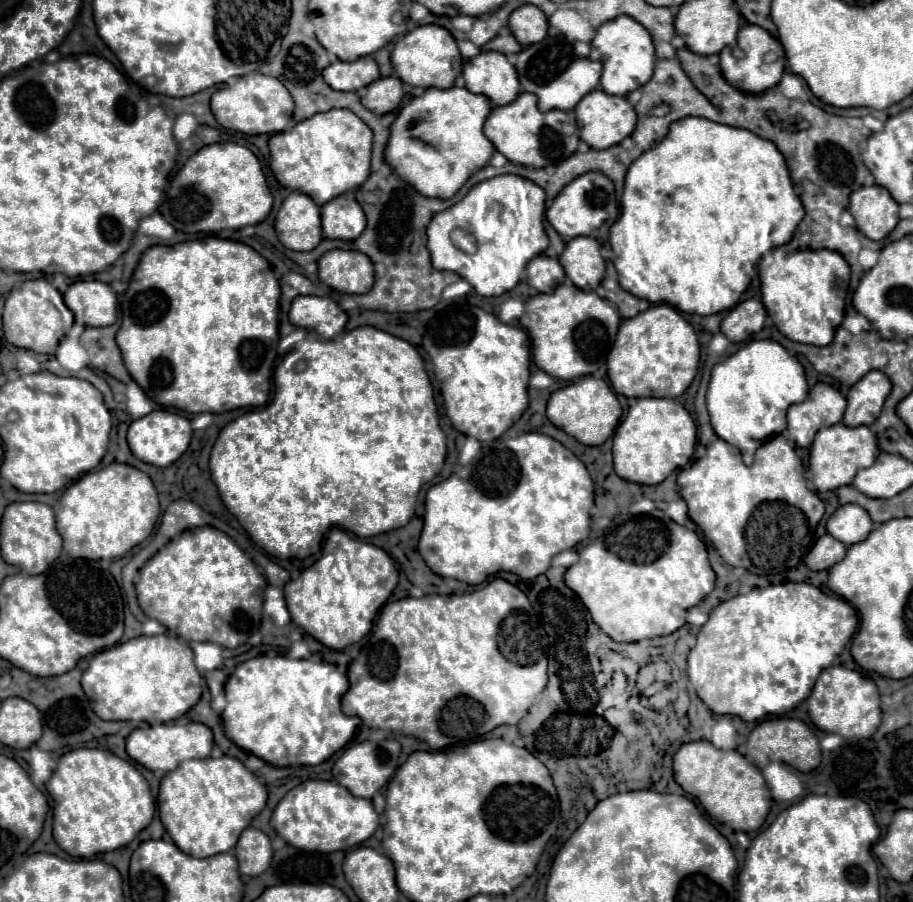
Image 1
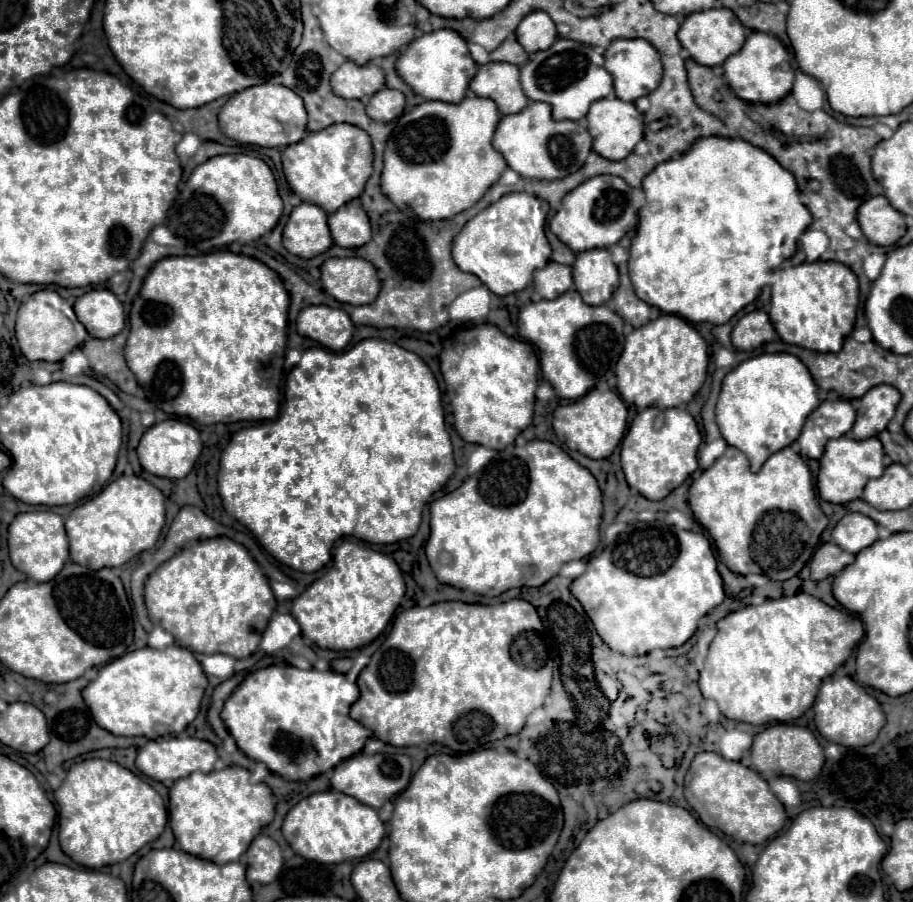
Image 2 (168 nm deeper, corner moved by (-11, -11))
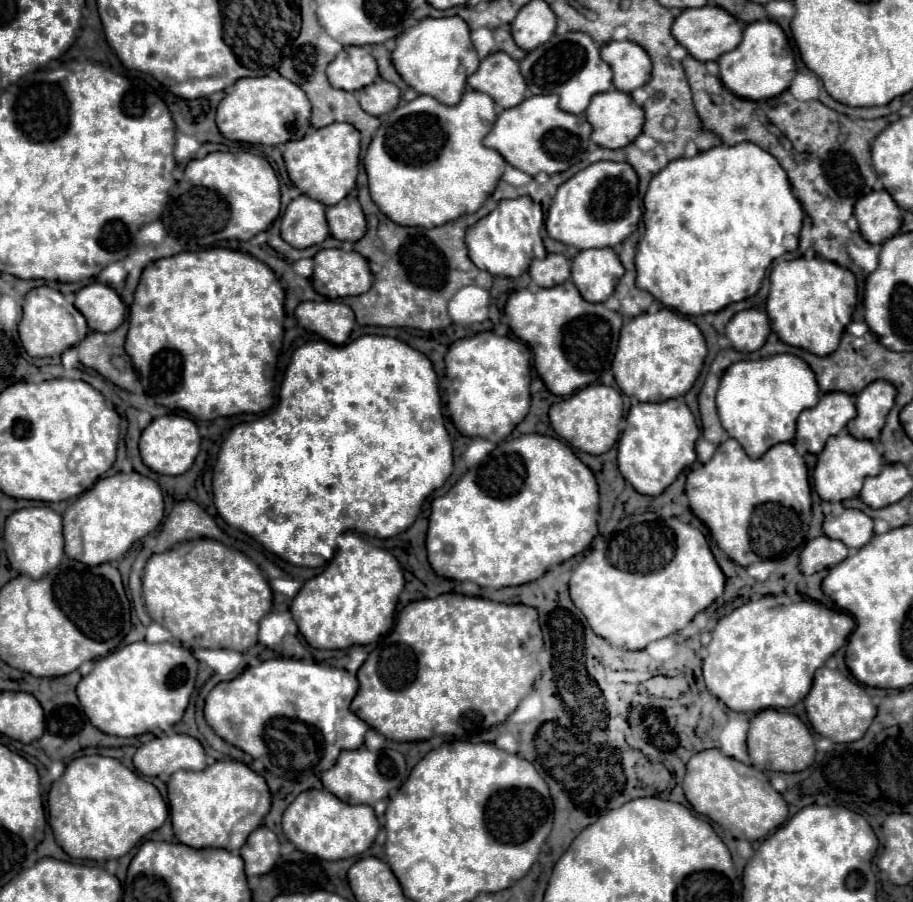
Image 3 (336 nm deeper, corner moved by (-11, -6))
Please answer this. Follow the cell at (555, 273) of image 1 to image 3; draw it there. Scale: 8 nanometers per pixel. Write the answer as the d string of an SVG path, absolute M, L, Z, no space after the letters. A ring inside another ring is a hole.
M549 253L545 259L533 259L529 275L537 287L555 287L571 277L571 261L559 253Z

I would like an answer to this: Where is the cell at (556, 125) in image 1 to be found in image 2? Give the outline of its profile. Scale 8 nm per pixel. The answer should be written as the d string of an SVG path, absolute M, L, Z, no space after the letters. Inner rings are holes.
M529 102L523 112L501 118L493 136L493 148L503 154L509 168L513 168L519 176L535 180L557 180L573 174L573 170L577 172L585 164L585 158L591 152L591 136L579 122L553 120L551 104Z

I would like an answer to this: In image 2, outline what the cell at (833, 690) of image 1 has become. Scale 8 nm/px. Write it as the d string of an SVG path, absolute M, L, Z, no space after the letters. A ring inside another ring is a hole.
M827 676L823 680L819 694L813 704L815 712L815 726L817 732L827 738L829 742L847 746L847 748L861 748L871 744L879 730L885 726L885 714L879 708L879 702L865 692L863 686L859 686L853 678L849 676Z

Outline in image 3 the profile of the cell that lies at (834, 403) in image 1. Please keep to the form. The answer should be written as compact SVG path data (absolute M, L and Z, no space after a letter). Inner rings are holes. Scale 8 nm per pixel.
M825 393L819 403L797 419L797 445L805 453L821 453L825 441L837 435L855 417L855 403L847 393Z

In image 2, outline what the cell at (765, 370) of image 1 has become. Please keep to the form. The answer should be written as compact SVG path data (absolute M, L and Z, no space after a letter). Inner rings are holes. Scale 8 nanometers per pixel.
M759 354L755 358L749 358L745 362L741 362L737 368L733 368L725 378L723 378L723 386L721 386L721 394L715 406L715 414L717 414L717 424L719 430L723 434L723 438L727 440L729 446L739 448L751 462L751 470L759 472L759 468L763 466L763 462L787 448L791 442L797 440L805 418L821 404L821 400L817 398L817 386L809 374L809 370L805 368L805 364L791 354Z

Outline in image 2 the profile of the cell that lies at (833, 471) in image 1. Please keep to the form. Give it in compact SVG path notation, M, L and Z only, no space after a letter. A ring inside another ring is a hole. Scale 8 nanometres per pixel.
M847 436L835 438L827 442L825 454L819 460L819 476L817 476L817 490L821 500L831 504L847 504L851 500L861 498L867 480L879 478L885 470L883 466L883 446L877 438L871 440L851 440Z

